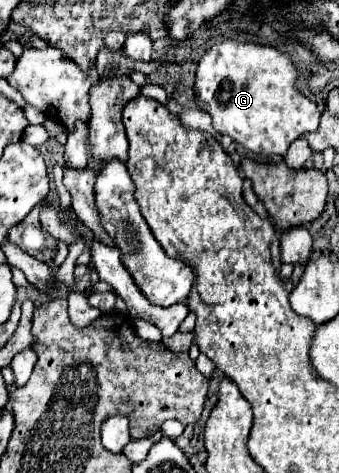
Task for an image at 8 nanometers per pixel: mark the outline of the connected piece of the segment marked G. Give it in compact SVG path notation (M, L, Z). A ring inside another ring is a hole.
M223 39L199 61L195 77L195 103L213 119L219 135L229 135L247 151L283 157L289 145L301 135L319 127L319 107L295 87L297 71L291 57L267 47Z

